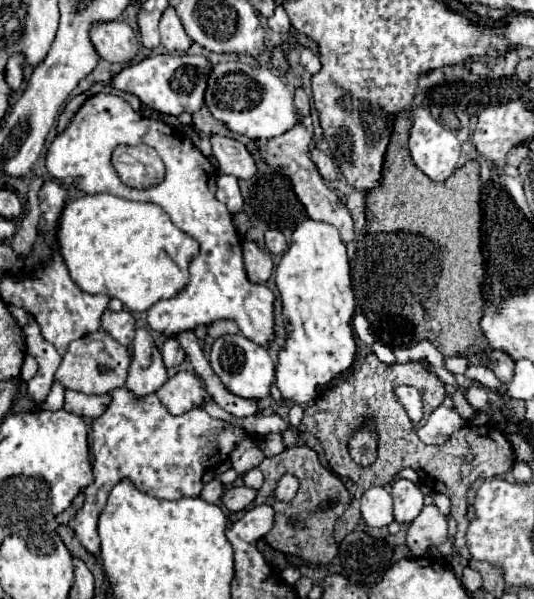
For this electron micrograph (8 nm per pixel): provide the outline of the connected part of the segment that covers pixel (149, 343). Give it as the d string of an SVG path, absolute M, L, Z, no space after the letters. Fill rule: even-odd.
M139 327L133 339L133 361L129 367L125 387L129 393L133 393L135 399L141 399L155 393L165 381L167 381L167 369L163 365L161 353L151 333Z

